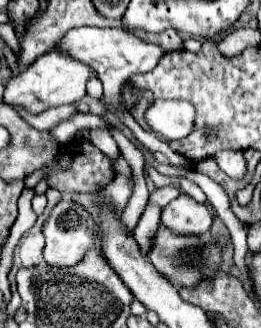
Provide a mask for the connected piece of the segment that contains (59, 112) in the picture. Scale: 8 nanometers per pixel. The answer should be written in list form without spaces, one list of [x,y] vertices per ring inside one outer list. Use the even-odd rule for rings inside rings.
[[[62,105],[62,107],[54,107],[54,109],[48,109],[44,113],[38,113],[38,115],[26,115],[26,111],[18,111],[18,113],[35,129],[50,131],[58,123],[72,119],[76,113],[76,107],[74,105]]]

